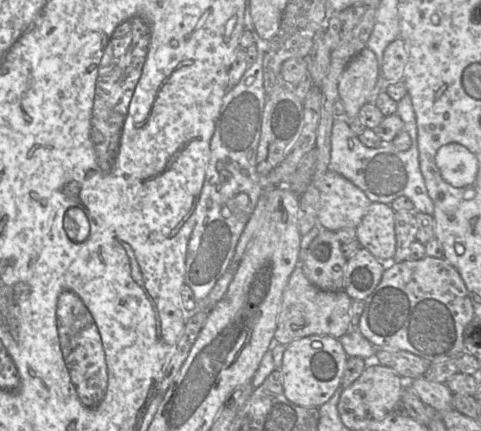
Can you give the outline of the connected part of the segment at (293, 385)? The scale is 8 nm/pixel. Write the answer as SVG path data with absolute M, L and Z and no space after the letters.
M310 335L286 346L280 374L286 398L301 407L319 408L331 399L344 374L348 360L339 339L327 335Z

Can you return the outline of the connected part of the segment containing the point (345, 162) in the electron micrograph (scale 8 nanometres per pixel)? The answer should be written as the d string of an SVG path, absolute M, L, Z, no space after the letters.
M408 94L397 102L396 114L398 114L403 120L404 130L406 130L411 137L412 143L407 151L401 152L397 150L392 144L383 144L378 148L367 147L351 130L347 123L348 119L342 120L340 118L335 118L331 133L331 154L329 168L330 170L342 175L359 189L361 189L371 202L380 202L390 205L390 203L396 198L400 196L406 196L413 202L416 212L432 215L434 212L434 204L428 195L425 181L420 169L416 115L412 104L412 99Z

